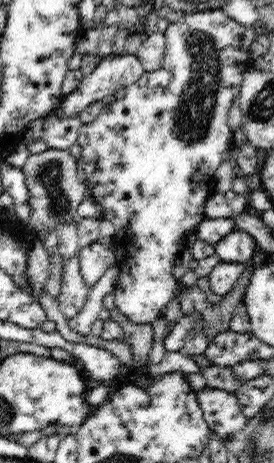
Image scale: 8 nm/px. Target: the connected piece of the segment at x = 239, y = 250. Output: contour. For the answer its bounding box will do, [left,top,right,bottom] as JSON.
[214,228,257,263]

